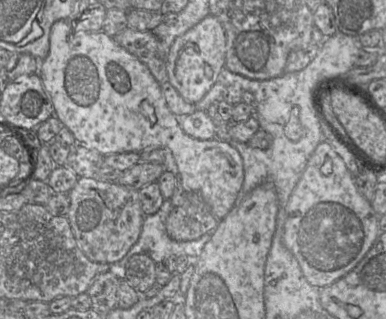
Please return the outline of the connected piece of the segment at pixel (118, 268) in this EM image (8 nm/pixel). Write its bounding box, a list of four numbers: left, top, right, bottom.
[110,199,210,280]

